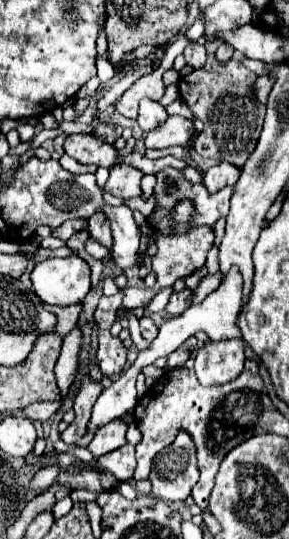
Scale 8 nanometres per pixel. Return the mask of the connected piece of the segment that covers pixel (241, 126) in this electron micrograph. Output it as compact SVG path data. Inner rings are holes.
M208 55L204 67L180 77L178 91L182 101L190 107L194 119L204 123L204 131L198 135L194 145L194 151L202 159L228 161L236 167L246 163L248 155L256 147L266 115L266 105L262 105L254 95L254 81L256 73L246 69L238 57L230 59L226 65L220 65L214 55Z

